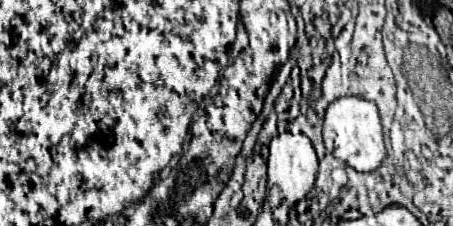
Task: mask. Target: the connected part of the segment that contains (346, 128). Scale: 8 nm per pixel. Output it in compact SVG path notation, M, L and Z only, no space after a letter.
M341 97L327 107L323 121L323 141L329 153L359 173L375 171L387 155L377 105L361 97Z

